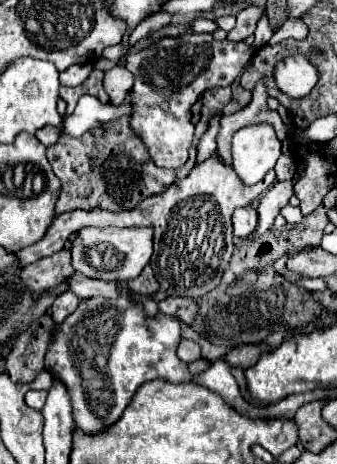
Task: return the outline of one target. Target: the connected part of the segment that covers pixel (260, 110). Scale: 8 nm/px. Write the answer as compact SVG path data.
M259 80L257 88L253 90L253 100L249 106L241 108L239 112L231 114L231 116L223 116L221 118L221 128L217 134L217 156L223 164L231 164L231 136L251 124L269 124L275 128L275 134L281 142L287 140L287 128L281 122L279 114L275 110L267 108L267 88L265 88L265 80Z

